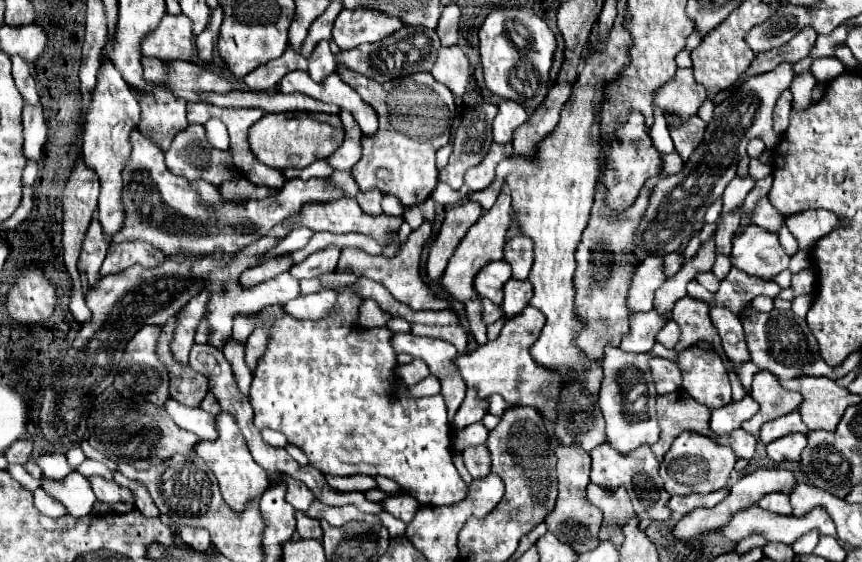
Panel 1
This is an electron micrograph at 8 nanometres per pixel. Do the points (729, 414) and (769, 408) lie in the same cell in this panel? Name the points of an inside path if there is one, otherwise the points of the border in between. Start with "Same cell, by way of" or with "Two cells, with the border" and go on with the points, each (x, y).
Two cells, with the border (741, 428), (742, 423), (744, 423), (744, 421), (749, 421), (760, 410), (760, 404), (755, 399), (752, 399), (752, 396), (750, 394)

